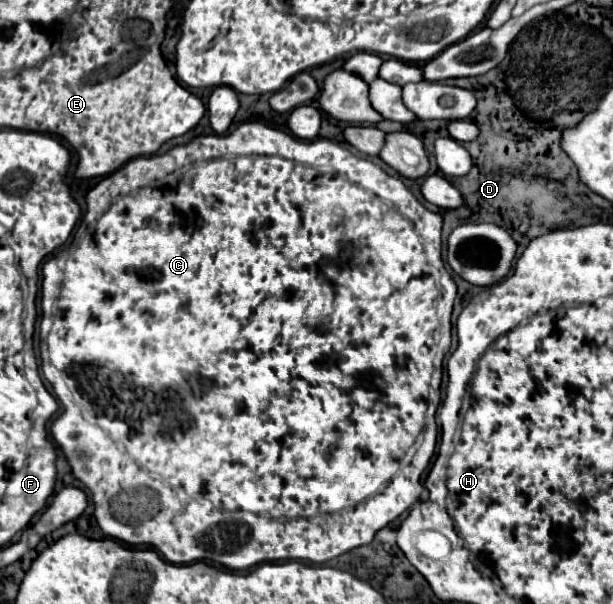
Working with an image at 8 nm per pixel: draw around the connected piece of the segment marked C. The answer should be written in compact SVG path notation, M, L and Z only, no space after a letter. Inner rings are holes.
M257 121L241 123L234 133L202 135L164 154L154 155L130 160L85 195L86 211L69 246L42 269L44 315L39 328L42 374L54 387L62 405L50 433L68 455L74 477L90 491L98 525L118 541L152 547L170 563L212 561L230 569L250 569L266 561L290 559L324 563L354 547L368 545L376 531L420 501L424 491L420 477L437 443L435 415L441 404L444 360L452 341L452 305L458 295L458 287L442 259L442 215L428 211L400 177L386 175L378 165L352 155L342 145L328 139L298 141ZM180 167L182 171L176 179L168 175ZM182 489L188 489L190 499L182 499Z

